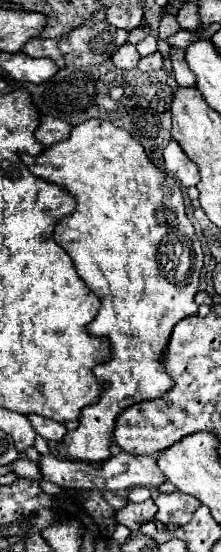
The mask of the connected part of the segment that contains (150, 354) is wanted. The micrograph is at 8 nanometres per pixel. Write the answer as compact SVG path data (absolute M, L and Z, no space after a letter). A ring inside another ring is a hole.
M92 118L74 126L70 138L44 148L44 152L34 158L34 166L30 168L30 172L46 182L62 186L74 196L76 208L72 214L56 224L53 239L62 243L60 246L74 260L80 278L102 300L98 316L86 328L90 336L104 338L110 346L110 360L104 362L104 378L100 376L104 392L96 404L86 406L80 412L80 426L66 432L62 442L64 456L72 460L100 464L112 454L110 438L116 416L136 402L164 396L174 384L158 360L164 354L172 328L180 320L198 312L194 294L198 292L198 276L204 266L204 254L200 242L194 236L194 228L184 214L182 186L176 182L176 178L160 172L150 162L144 148L126 130L116 128L112 122ZM160 210L166 210L166 222Z

